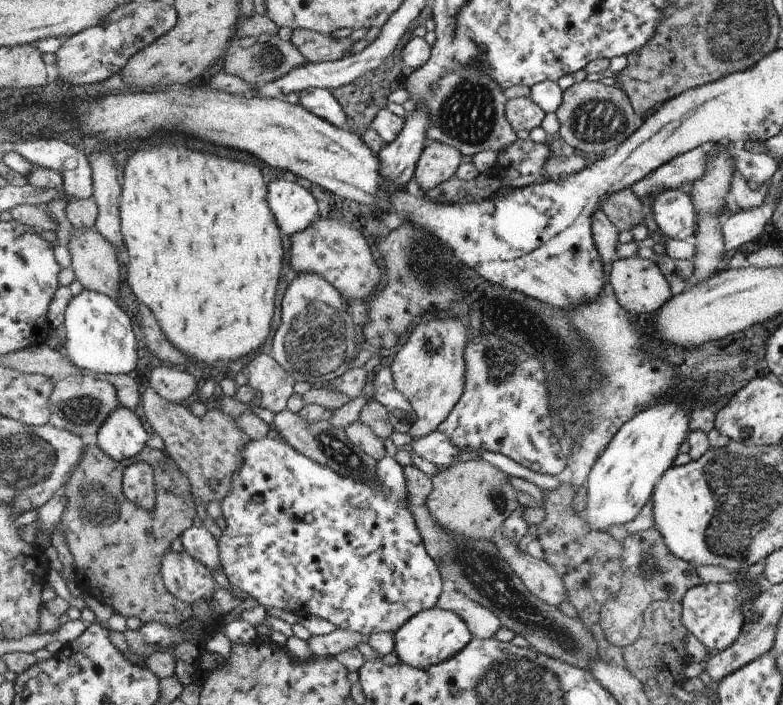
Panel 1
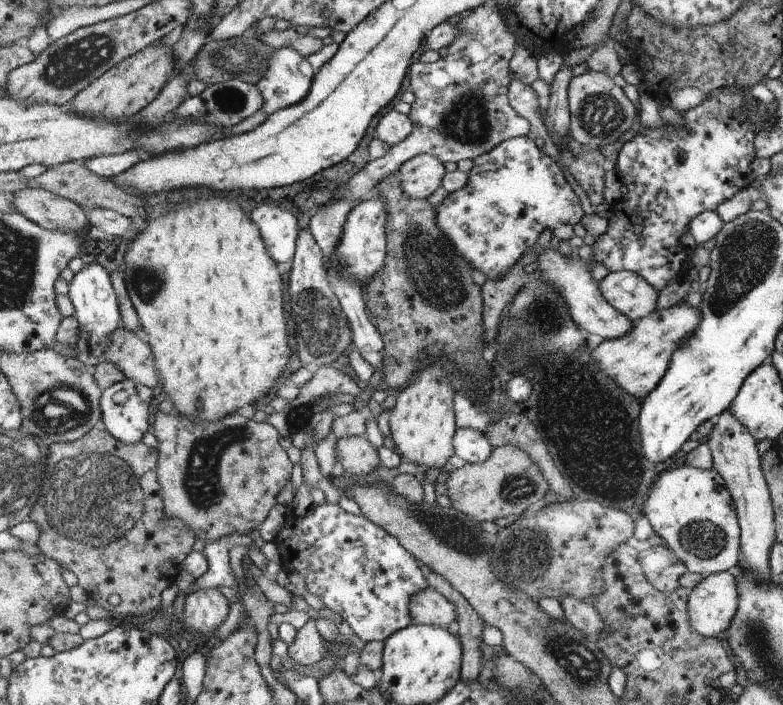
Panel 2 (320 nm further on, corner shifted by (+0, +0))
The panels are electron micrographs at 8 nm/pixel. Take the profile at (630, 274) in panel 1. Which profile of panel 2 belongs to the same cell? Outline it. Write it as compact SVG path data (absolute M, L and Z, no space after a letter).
M614 271L599 284L601 295L631 321L644 319L657 310L658 290L638 273Z

